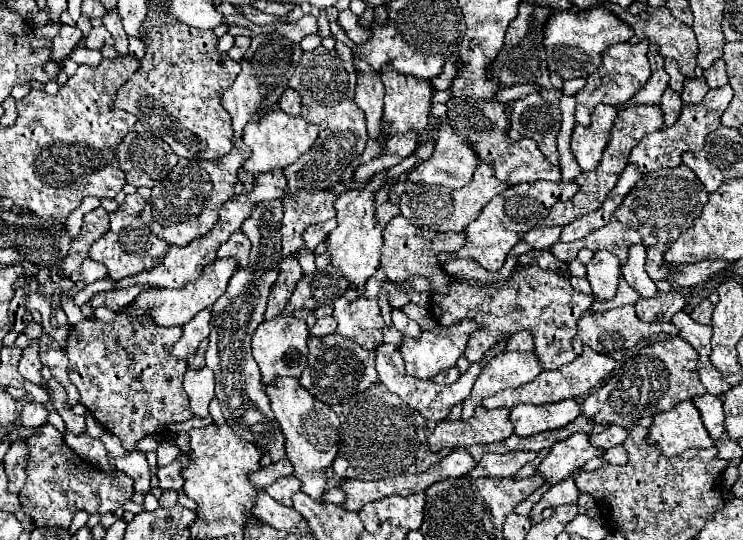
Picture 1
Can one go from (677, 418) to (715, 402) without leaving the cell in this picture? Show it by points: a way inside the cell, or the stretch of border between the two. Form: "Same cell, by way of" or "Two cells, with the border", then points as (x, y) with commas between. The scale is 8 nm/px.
Two cells, with the border (692, 400), (695, 408), (697, 408), (701, 415), (707, 432), (709, 432), (714, 441)

